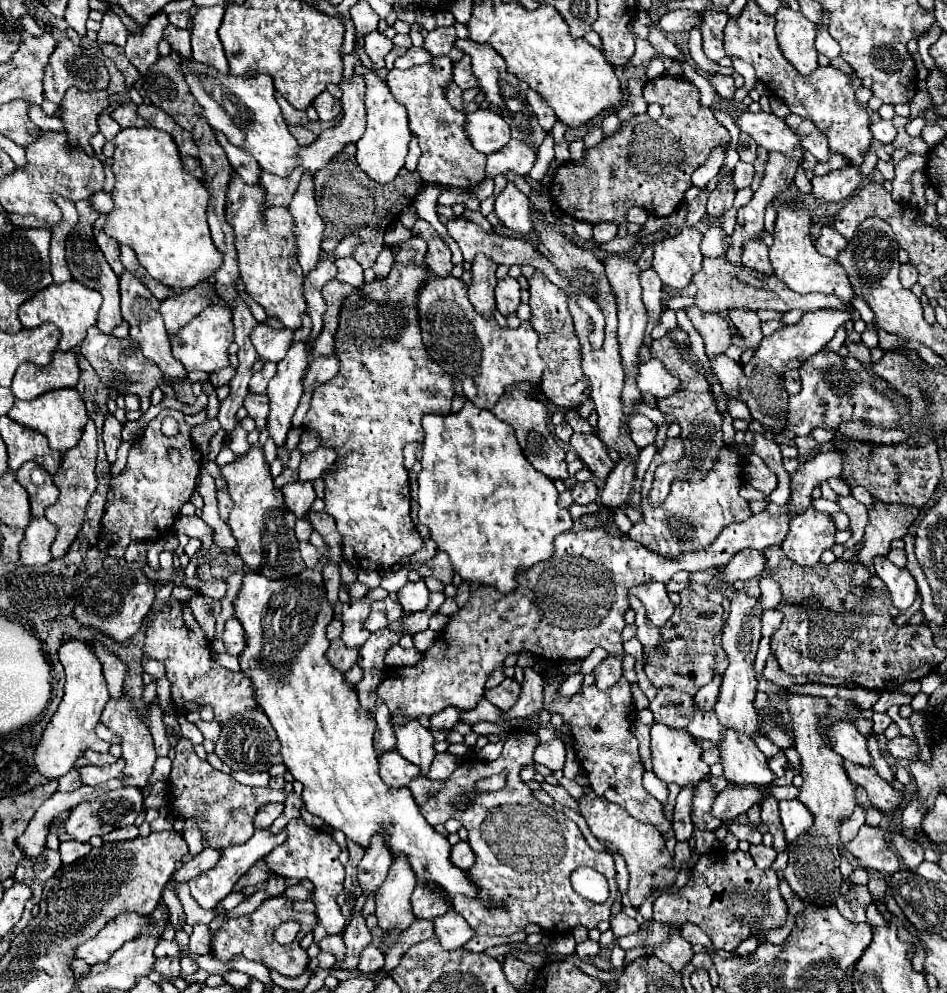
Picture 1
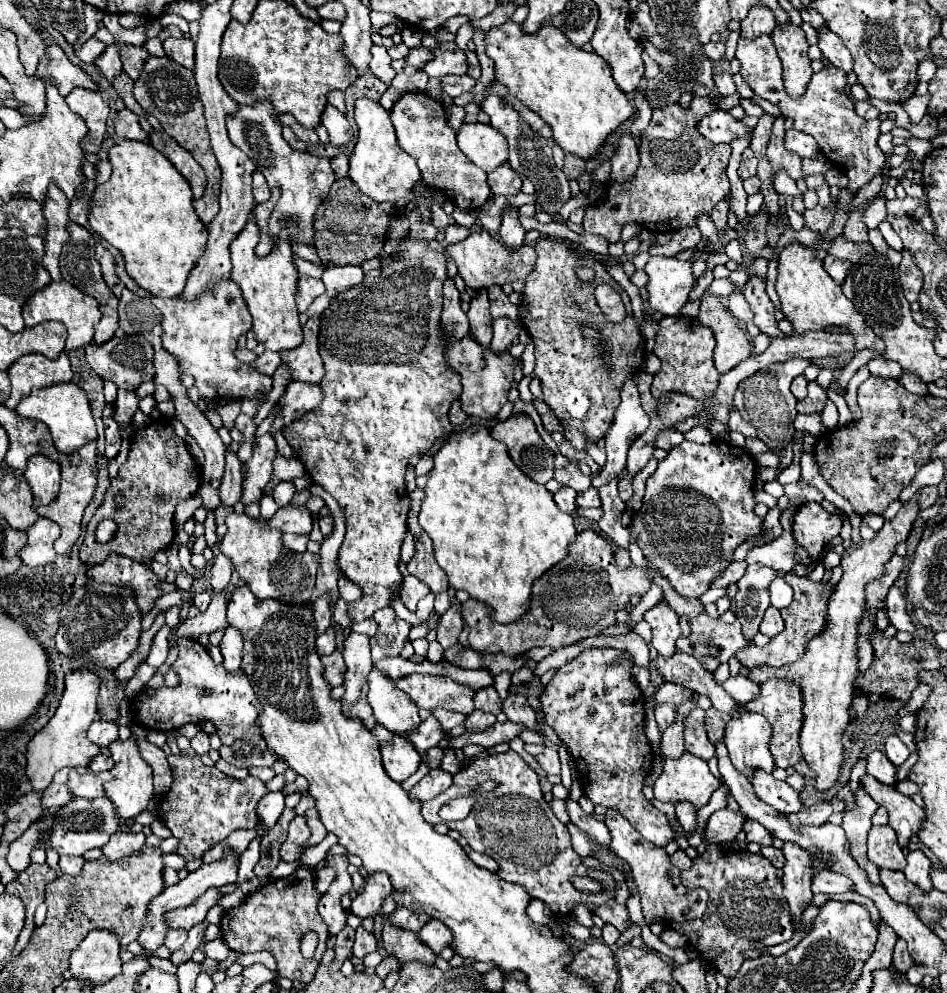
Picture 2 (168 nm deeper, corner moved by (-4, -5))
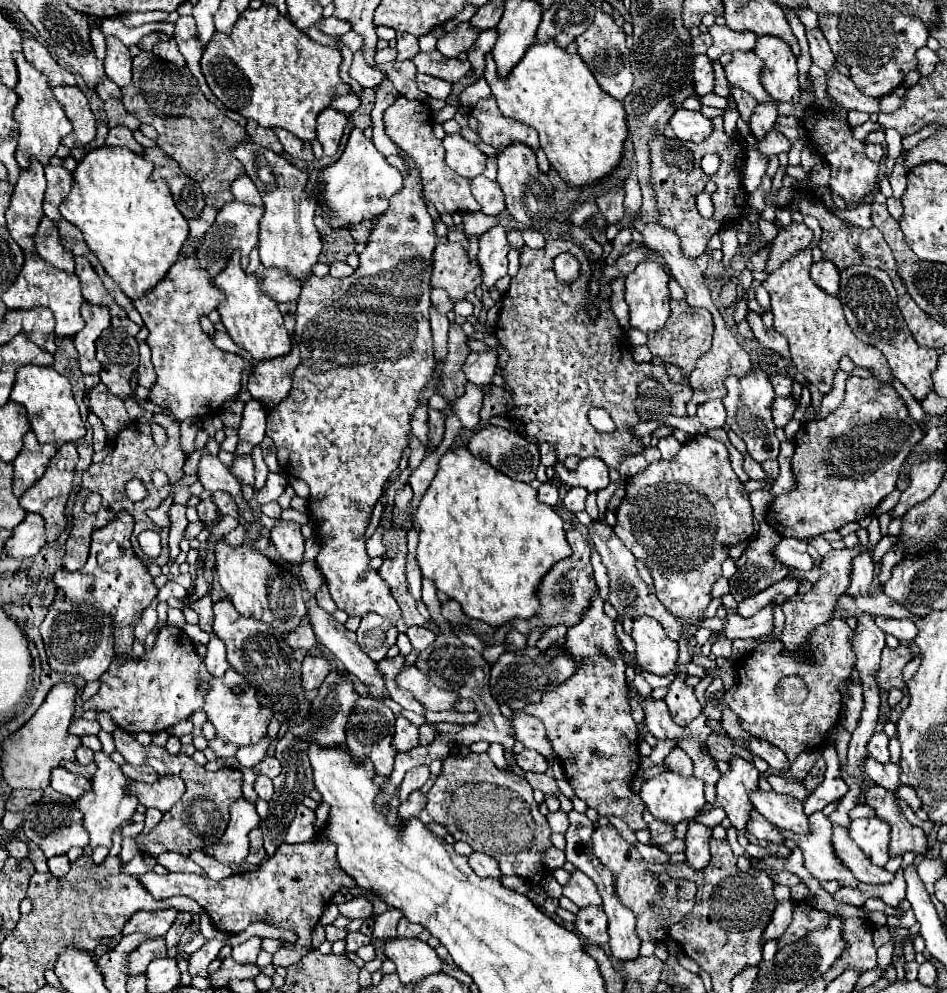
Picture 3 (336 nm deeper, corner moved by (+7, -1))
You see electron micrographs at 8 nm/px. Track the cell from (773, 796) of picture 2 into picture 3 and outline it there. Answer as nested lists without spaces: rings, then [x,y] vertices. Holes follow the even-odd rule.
[[[754,791],[750,793],[750,801],[754,805],[754,809],[766,817],[772,825],[784,829],[784,831],[792,831],[792,833],[810,833],[808,827],[808,817],[804,813],[804,807],[798,799],[794,797],[786,797],[786,795],[778,795],[774,791]]]

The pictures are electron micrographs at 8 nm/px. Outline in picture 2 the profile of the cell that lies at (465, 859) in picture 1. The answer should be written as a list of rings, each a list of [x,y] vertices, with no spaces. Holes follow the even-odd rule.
[[[469,851],[469,859],[477,865],[477,867],[483,867],[483,869],[487,869],[487,871],[491,871],[491,873],[495,873],[499,867],[497,867],[497,863],[489,857],[489,855],[485,855],[485,853],[477,853],[477,851]]]

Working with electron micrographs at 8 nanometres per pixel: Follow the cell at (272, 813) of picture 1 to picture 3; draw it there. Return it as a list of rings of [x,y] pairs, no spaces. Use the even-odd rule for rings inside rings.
[[[258,775],[256,783],[254,783],[254,789],[256,789],[256,793],[258,793],[260,799],[264,799],[264,801],[270,801],[270,799],[272,799],[274,789],[272,789],[272,779],[270,779],[270,777]]]

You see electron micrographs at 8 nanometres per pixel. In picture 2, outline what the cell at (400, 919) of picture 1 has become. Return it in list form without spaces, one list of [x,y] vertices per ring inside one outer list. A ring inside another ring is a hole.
[[[387,897],[383,901],[383,907],[381,907],[381,915],[383,915],[383,933],[381,933],[383,947],[387,949],[387,953],[395,955],[401,963],[417,959],[417,961],[423,961],[425,965],[433,965],[435,955],[433,955],[433,951],[429,951],[429,947],[425,947],[425,943],[421,943],[419,935],[415,931],[405,931],[405,929],[395,927],[391,923],[391,915],[395,913],[397,907],[399,905],[397,905],[395,897]]]

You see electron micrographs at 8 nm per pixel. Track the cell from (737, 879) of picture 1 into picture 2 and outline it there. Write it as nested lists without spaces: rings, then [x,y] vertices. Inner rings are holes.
[[[709,845],[703,855],[693,859],[693,867],[681,871],[681,883],[687,889],[703,887],[709,893],[709,907],[701,919],[673,923],[689,943],[701,953],[701,959],[719,969],[725,977],[733,977],[741,963],[743,951],[785,943],[793,937],[791,911],[783,895],[783,883],[775,875],[775,867],[761,855],[735,851],[721,845]]]

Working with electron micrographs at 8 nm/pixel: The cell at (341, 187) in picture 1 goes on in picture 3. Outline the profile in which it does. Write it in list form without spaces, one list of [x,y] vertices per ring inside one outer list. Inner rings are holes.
[[[316,217],[316,229],[320,233],[322,239],[322,253],[320,253],[320,261],[322,263],[334,263],[334,261],[346,261],[346,257],[354,251],[356,243],[350,237],[348,229],[342,231],[330,231],[326,227],[326,223],[322,223],[322,219]]]

